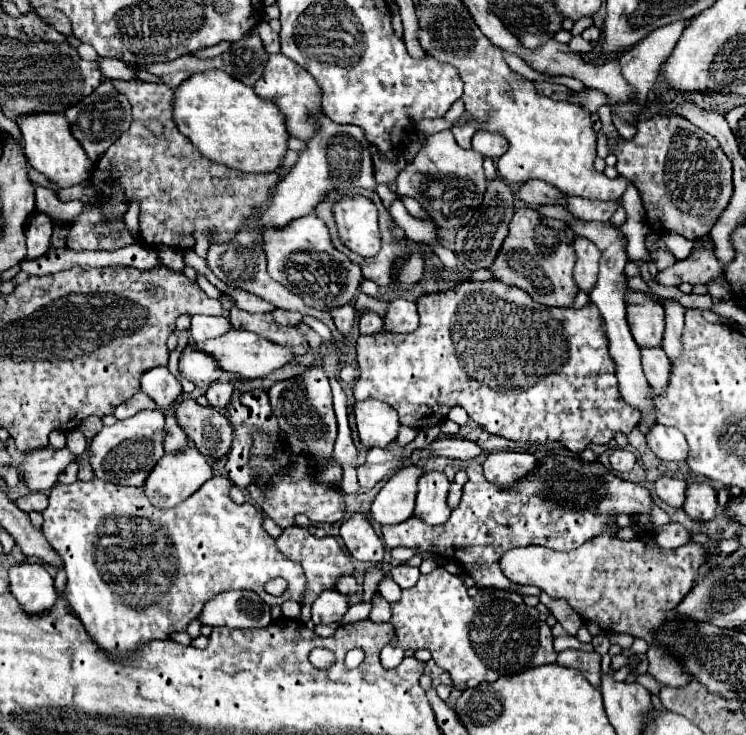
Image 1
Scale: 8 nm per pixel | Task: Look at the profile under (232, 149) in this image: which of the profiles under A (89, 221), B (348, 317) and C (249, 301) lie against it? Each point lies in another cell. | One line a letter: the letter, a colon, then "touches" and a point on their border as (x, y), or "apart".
A: touches (202, 153)
B: apart
C: apart

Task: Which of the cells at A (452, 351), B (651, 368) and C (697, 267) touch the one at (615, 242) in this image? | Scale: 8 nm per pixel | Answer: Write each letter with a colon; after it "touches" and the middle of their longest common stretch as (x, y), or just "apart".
A: touches (613, 362)
B: touches (644, 373)
C: apart

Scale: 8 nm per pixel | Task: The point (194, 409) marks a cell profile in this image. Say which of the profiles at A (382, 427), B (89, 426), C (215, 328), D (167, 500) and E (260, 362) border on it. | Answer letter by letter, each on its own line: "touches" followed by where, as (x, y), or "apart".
A: apart
B: apart
C: apart
D: touches (198, 450)
E: apart

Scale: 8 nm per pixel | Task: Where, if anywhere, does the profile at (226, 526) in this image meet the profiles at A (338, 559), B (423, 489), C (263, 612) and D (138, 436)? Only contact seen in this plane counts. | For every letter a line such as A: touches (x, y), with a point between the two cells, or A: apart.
A: touches (297, 564)
B: apart
C: touches (235, 589)
D: touches (117, 483)

